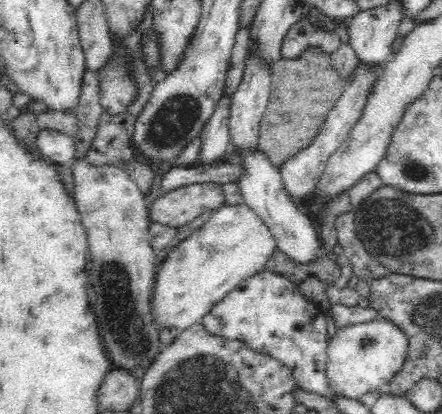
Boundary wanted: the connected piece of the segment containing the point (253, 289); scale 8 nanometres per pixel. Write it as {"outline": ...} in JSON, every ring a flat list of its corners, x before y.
{"outline":[[268,269,258,271,254,276,246,278,231,294,218,302,201,320,206,332,214,336,229,339,240,339,248,347,279,360,292,369,297,386,306,392,314,392,326,398,333,392,328,386,325,368,327,359,326,314,320,310,318,304,306,298,299,290,299,286,284,274,270,272]]}

